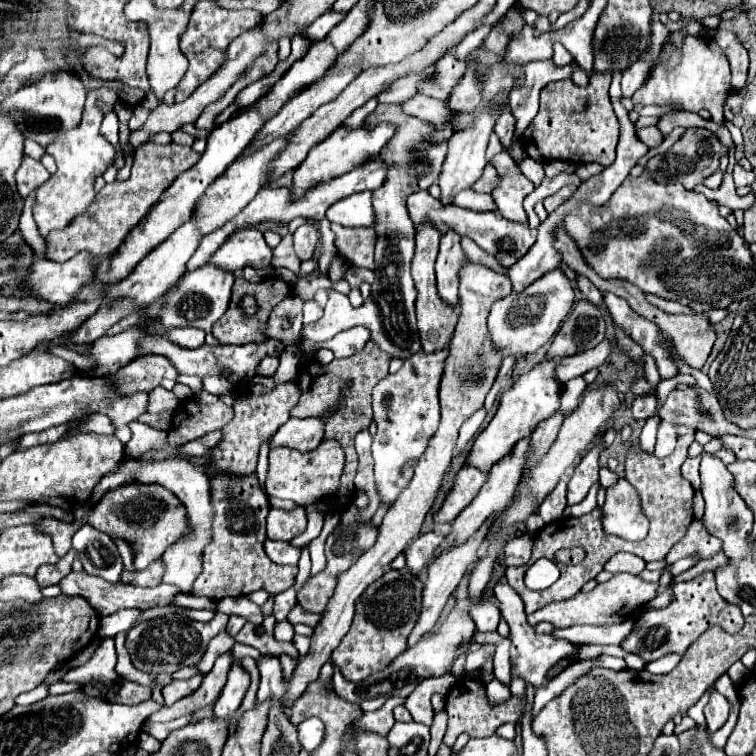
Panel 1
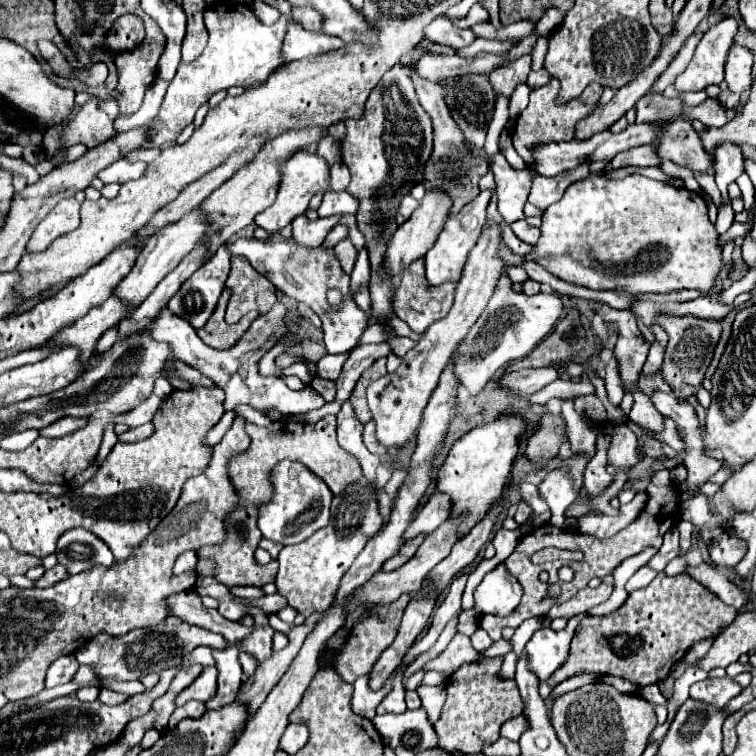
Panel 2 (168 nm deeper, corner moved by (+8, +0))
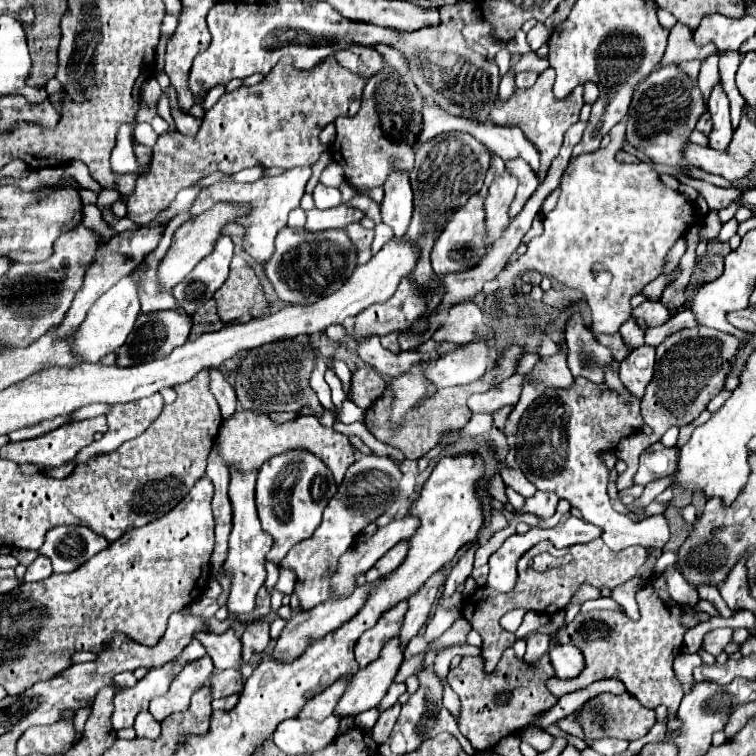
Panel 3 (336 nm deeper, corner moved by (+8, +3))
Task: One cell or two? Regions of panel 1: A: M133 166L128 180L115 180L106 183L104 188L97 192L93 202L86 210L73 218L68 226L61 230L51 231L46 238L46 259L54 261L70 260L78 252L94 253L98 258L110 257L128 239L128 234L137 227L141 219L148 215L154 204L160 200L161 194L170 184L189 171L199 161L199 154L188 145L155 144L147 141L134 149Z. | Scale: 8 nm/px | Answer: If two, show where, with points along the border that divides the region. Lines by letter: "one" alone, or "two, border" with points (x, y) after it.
A: one

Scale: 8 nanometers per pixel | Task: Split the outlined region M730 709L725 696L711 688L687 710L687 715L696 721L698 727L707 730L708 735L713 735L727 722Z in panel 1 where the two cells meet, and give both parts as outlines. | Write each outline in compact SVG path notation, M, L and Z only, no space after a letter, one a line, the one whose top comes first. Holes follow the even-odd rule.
M714 688L705 691L703 696L687 710L687 715L695 720L696 725L704 730L708 729L706 724L707 720L704 715L704 707L709 703L710 694L712 694Z
M713 690L709 697L709 703L704 708L708 726L707 733L708 735L713 735L727 722L731 709L730 703L725 696Z

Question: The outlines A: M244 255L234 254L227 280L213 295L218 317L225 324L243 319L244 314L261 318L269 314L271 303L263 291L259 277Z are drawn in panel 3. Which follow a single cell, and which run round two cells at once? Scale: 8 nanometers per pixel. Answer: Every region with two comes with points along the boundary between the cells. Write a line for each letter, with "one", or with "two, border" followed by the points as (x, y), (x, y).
A: one

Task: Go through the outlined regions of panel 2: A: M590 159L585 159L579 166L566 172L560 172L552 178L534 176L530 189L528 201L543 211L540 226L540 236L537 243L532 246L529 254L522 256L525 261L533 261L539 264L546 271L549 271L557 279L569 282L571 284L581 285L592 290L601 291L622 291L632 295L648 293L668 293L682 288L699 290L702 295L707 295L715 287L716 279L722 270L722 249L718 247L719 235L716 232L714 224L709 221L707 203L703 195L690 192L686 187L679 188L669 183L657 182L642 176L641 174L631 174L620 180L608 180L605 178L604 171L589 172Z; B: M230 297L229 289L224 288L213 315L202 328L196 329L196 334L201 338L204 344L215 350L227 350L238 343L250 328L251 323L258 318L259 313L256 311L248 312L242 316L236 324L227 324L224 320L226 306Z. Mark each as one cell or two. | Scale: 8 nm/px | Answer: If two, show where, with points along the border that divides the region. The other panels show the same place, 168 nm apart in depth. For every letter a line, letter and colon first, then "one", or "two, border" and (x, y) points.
A: two, border (589, 174), (574, 181), (557, 201), (551, 203), (543, 211)
B: one

